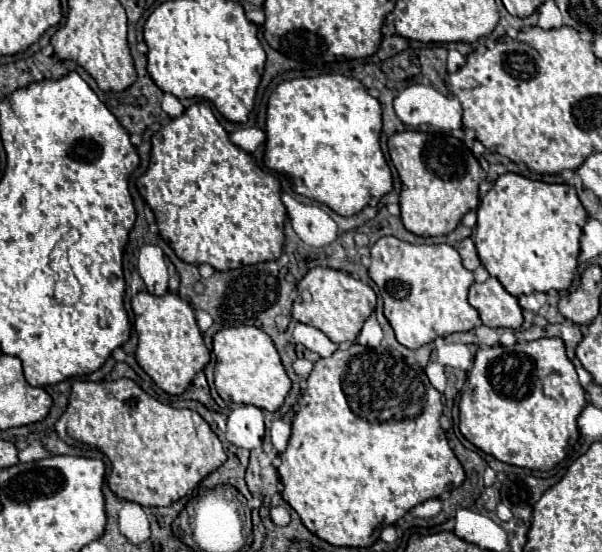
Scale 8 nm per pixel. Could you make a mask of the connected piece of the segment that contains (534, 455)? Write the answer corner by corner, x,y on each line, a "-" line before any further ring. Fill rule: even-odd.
562,338
518,342
512,348
478,348
474,356
474,366
468,374
468,382
460,398
460,432
476,448
498,458
500,462
530,470
552,470
578,442
580,432
576,420
584,408
586,392
578,382
574,364
566,356
566,346

